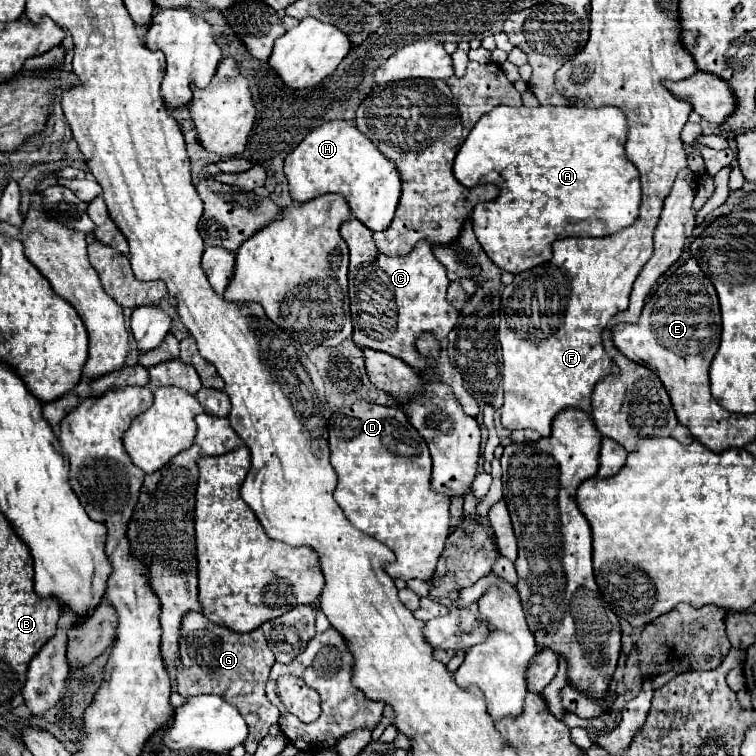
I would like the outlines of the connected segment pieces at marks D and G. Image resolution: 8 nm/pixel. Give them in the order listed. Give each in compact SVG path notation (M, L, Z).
M353 403L351 407L341 407L329 419L329 449L331 449L331 465L337 471L337 489L335 501L347 513L347 519L359 531L375 537L385 543L391 551L395 551L395 561L385 563L385 573L393 579L423 579L435 573L437 561L445 549L445 541L449 535L451 515L449 505L451 499L443 493L437 493L431 487L431 455L425 439L417 433L417 429L407 421L401 409L385 407L377 403Z
M187 613L181 629L179 649L181 661L177 665L177 691L183 697L203 693L219 695L229 705L237 707L249 725L249 737L243 747L247 749L247 753L255 753L269 727L279 719L277 707L265 695L265 685L269 681L269 671L275 663L275 657L267 647L261 629L237 633L225 625L209 621L203 613Z

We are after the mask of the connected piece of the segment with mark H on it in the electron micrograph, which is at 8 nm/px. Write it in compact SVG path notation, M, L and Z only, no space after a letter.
M333 119L333 121L327 121L325 125L313 129L301 141L301 145L297 145L297 149L289 157L285 157L285 177L289 183L291 197L297 203L311 201L325 193L341 193L347 199L347 203L351 205L353 215L361 223L365 223L371 231L387 229L387 225L391 223L393 213L397 209L399 197L401 197L401 175L399 175L395 163L389 157L381 155L379 149L357 129L357 125L353 121L345 121L345 119Z

